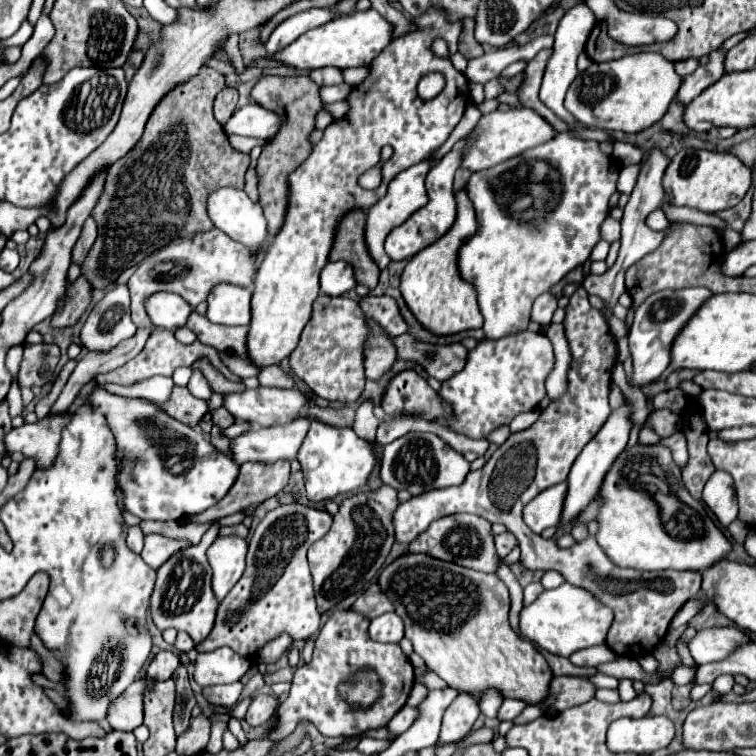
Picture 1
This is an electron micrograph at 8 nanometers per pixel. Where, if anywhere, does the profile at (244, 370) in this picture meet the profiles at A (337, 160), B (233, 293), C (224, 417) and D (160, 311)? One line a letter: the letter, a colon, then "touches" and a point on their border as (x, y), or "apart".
A: touches (247, 350)
B: touches (223, 324)
C: apart
D: touches (188, 318)

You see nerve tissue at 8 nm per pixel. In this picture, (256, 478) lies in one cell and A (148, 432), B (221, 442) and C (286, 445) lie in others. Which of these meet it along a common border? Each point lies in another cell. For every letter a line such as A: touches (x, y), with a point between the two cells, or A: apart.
A: touches (220, 500)
B: apart
C: touches (265, 462)

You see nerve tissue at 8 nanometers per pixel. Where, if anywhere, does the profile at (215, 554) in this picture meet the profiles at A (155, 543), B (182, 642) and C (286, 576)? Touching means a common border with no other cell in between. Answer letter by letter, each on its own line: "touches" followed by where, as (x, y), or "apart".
A: apart
B: apart
C: touches (242, 574)

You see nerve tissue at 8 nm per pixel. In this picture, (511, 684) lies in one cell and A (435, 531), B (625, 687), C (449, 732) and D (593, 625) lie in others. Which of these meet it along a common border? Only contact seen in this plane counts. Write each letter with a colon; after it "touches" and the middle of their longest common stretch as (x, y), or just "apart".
A: touches (451, 562)
B: apart
C: touches (470, 695)
D: touches (527, 639)

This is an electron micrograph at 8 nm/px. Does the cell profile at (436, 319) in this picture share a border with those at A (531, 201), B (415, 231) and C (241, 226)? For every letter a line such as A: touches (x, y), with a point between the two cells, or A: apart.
A: touches (456, 258)
B: touches (444, 234)
C: apart

